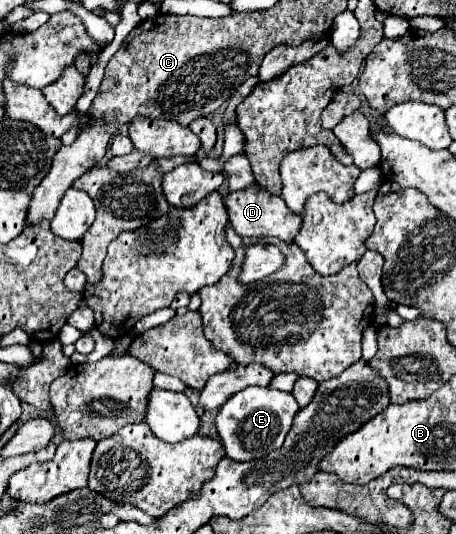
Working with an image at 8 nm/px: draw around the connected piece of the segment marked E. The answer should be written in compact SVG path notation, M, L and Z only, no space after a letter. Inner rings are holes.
M247 387L243 393L233 395L219 409L219 415L215 419L227 457L233 461L253 461L279 449L285 441L287 431L291 429L297 411L299 405L295 397L285 391L273 391L269 387Z

